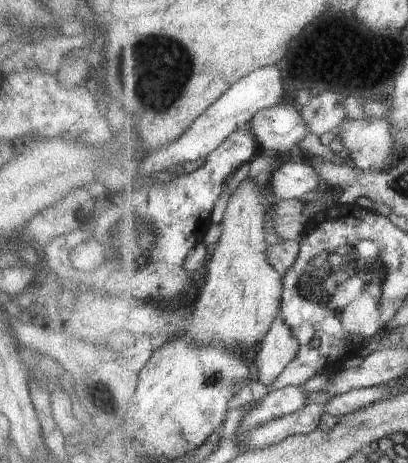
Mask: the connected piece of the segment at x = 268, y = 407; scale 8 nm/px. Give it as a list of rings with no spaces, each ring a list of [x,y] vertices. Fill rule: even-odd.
[[[296,385],[281,389],[274,388],[261,400],[246,405],[249,411],[241,421],[237,432],[239,434],[248,432],[250,429],[303,409],[308,404],[306,402],[307,393],[309,392]],[[251,406],[253,407],[250,409]]]

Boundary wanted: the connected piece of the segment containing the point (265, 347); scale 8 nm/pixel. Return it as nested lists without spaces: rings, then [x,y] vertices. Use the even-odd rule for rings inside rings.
[[[281,316],[278,317],[256,357],[256,380],[274,387],[278,377],[298,358],[300,349],[301,342],[293,328]]]

